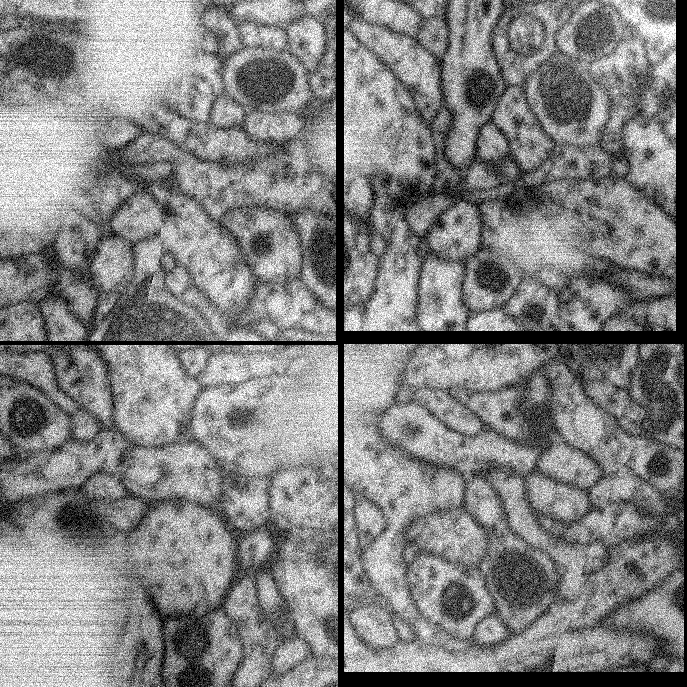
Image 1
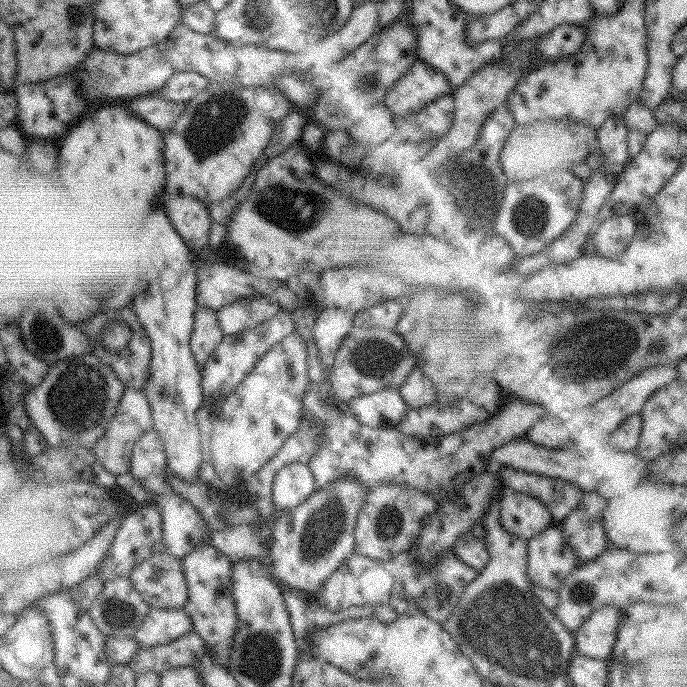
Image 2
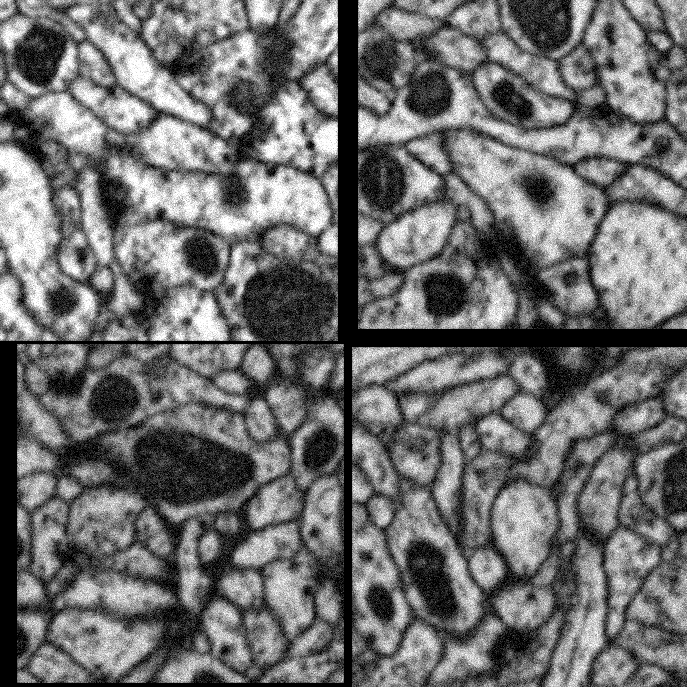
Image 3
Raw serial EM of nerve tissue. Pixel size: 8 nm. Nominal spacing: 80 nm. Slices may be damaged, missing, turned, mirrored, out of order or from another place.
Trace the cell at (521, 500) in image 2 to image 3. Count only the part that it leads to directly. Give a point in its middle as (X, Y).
(244, 588)

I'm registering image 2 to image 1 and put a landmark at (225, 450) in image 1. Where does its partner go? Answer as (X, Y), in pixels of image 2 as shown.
(60, 52)

